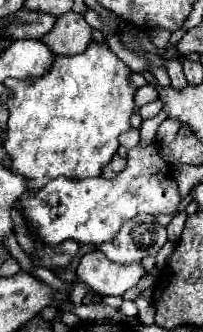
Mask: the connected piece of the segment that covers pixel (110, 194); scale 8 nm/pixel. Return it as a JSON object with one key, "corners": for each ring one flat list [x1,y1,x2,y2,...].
{"corners":[[158,146,132,148,128,152,128,166,112,180,106,178,54,178,42,190,26,192,18,198,18,208,30,224,30,230,42,244,58,246,66,240,76,240,82,244,110,242,124,222,136,214,170,214,176,212,180,204,178,186,168,176,172,168,160,158]]}

